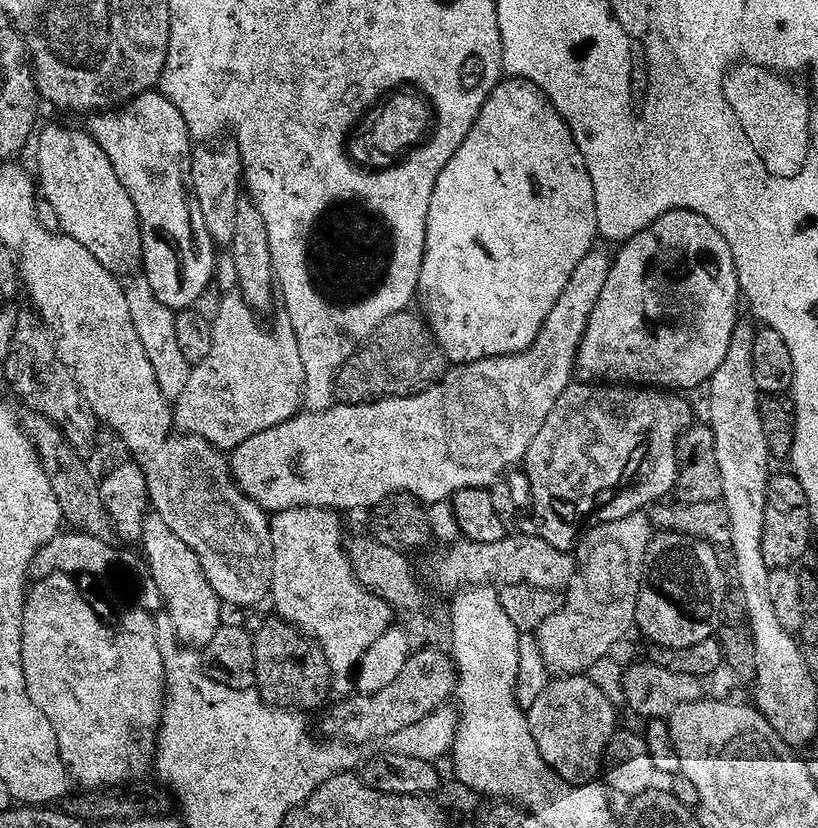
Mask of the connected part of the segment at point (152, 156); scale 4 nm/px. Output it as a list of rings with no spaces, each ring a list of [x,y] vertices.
[[[153,90],[138,96],[130,104],[119,110],[109,110],[96,114],[86,125],[86,131],[92,136],[102,150],[106,150],[106,158],[114,166],[114,174],[118,174],[118,182],[130,194],[134,206],[138,210],[140,229],[144,235],[143,275],[150,282],[150,290],[154,290],[154,298],[162,302],[162,306],[179,313],[184,309],[195,309],[196,304],[204,296],[208,287],[212,288],[216,274],[216,258],[218,248],[207,232],[206,219],[202,216],[202,207],[192,189],[192,157],[194,141],[188,133],[186,118],[164,97],[163,92]]]

